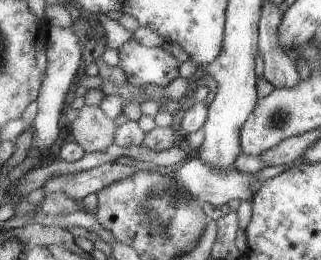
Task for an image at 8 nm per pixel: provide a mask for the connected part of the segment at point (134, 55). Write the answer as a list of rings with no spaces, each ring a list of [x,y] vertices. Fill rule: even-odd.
[[[136,40],[126,41],[118,50],[117,66],[133,85],[166,87],[180,76],[180,60],[160,46],[148,47]]]

